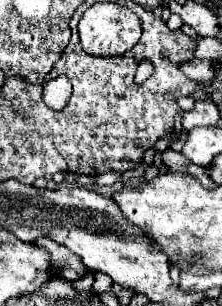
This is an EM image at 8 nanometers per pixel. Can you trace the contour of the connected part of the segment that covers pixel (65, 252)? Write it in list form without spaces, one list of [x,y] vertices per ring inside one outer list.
[[[42,238],[42,240],[36,240],[38,246],[44,246],[50,254],[52,254],[52,272],[54,274],[60,274],[64,280],[68,282],[74,282],[86,274],[90,274],[90,270],[82,264],[82,260],[78,258],[78,254],[74,254],[72,250],[68,250],[66,246],[50,240],[50,238]]]

